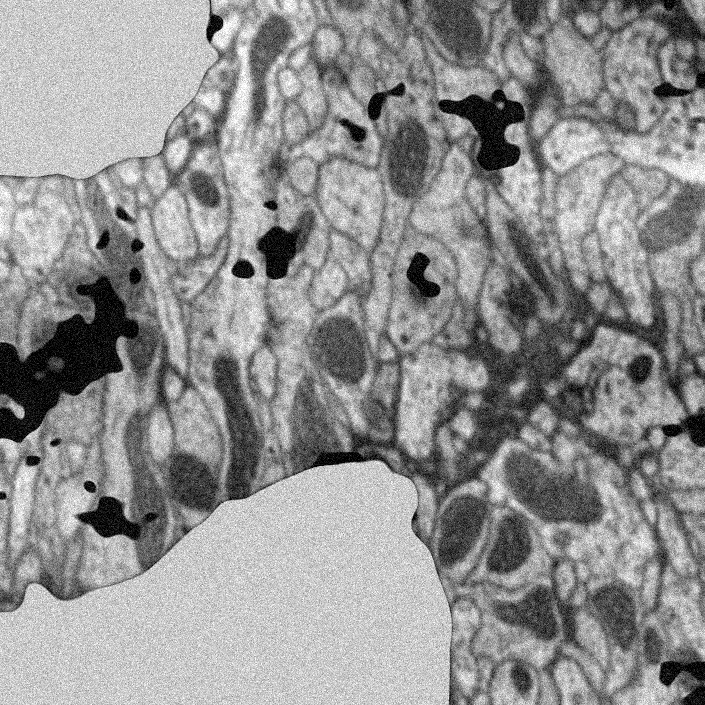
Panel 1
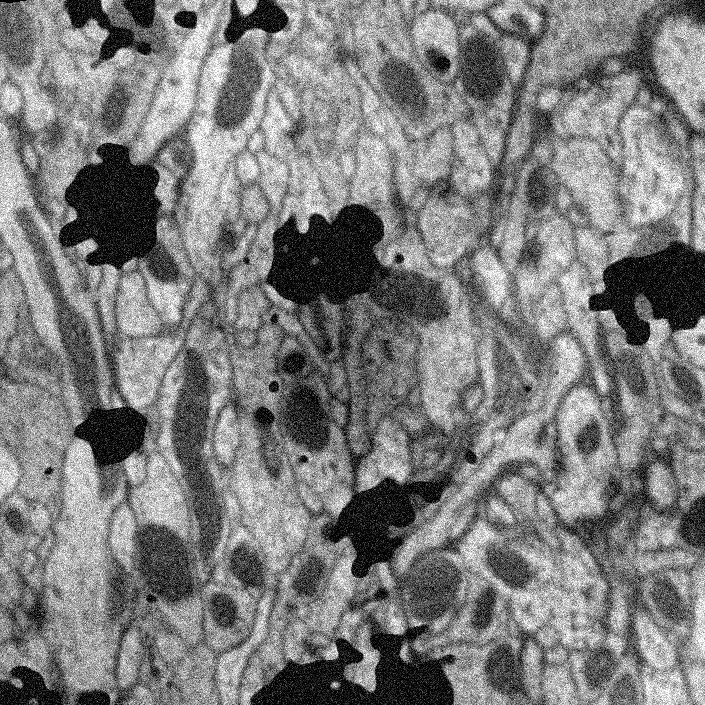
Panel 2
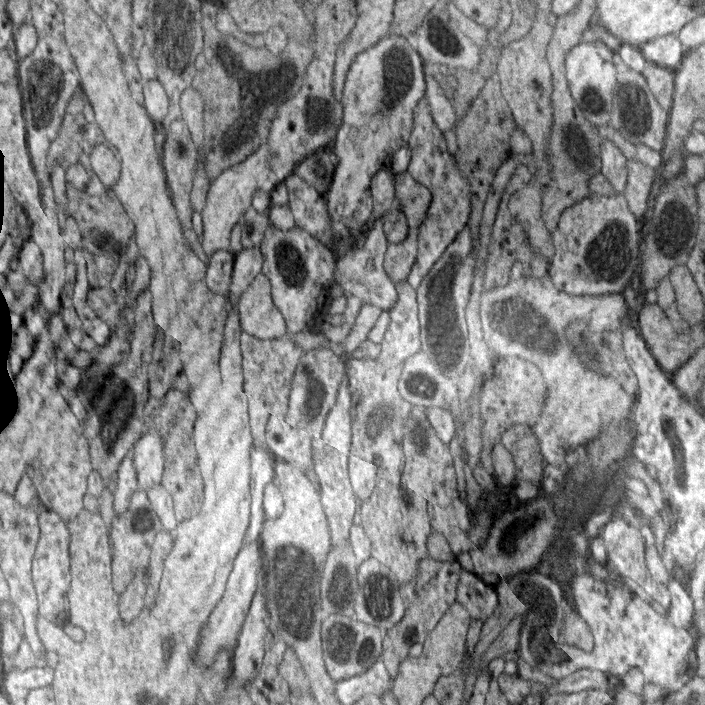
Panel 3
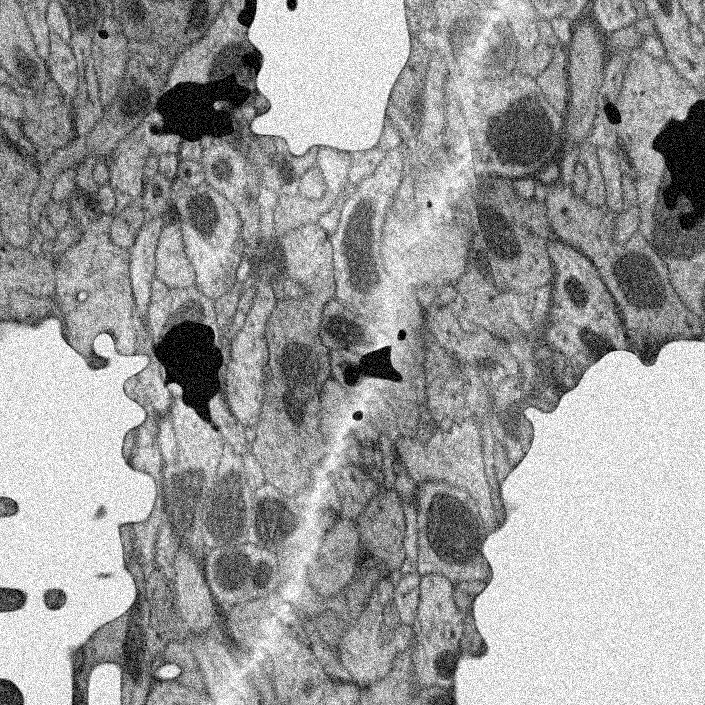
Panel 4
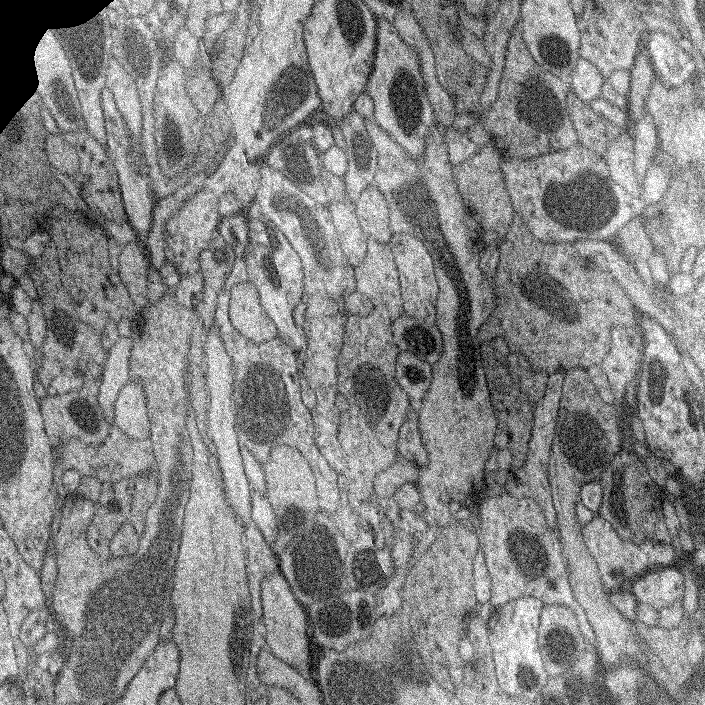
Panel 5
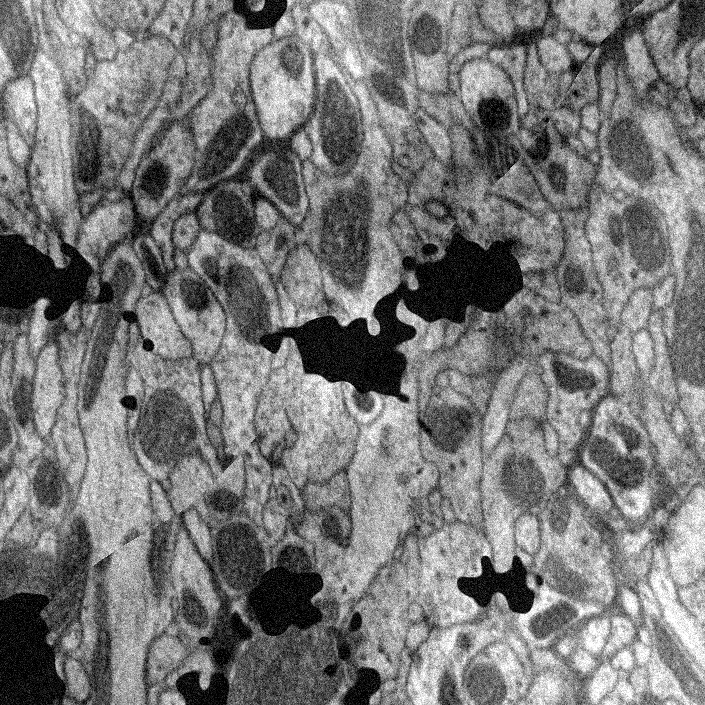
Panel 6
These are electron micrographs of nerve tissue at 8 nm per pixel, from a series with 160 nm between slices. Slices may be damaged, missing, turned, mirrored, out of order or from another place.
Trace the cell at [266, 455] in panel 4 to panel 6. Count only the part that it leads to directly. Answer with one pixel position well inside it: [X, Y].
[326, 436]

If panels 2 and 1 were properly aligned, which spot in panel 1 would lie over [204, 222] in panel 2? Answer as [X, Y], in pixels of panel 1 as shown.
[252, 149]

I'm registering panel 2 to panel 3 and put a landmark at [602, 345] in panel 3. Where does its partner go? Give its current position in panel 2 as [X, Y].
[483, 309]

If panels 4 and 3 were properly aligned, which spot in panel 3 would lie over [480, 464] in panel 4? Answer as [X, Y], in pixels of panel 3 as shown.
[559, 540]

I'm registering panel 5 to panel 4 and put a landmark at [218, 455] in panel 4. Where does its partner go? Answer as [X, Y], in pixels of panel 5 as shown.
[303, 505]

